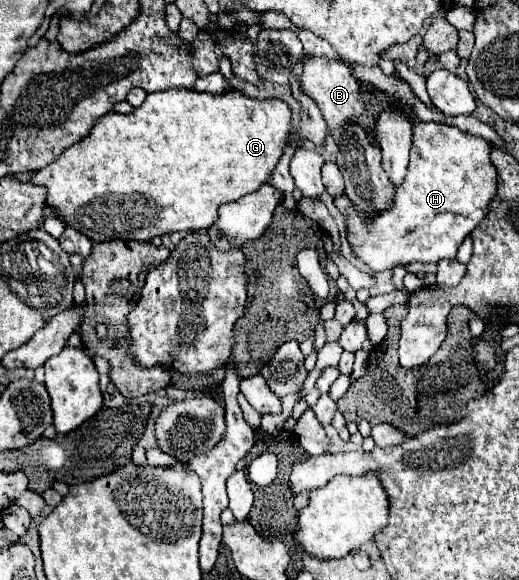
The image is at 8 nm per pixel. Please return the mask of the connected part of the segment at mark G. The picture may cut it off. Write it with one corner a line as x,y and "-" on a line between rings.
172,88
148,94
142,106
130,114
110,112
102,116
84,140
66,148
52,164
32,172
30,184
48,188
46,216
54,214
92,242
114,238
150,242
154,236
172,232
208,230
218,220
218,206
268,182
288,144
290,130
290,108
280,100
254,100
238,90
214,96

